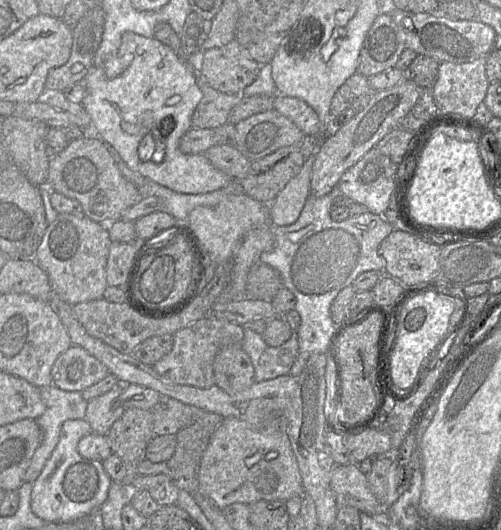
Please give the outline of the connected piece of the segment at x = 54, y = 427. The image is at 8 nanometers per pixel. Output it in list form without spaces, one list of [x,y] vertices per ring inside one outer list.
[[[55,385],[41,389],[45,412],[35,421],[42,431],[42,441],[36,449],[24,475],[24,481],[34,482],[55,449],[62,425],[67,420],[85,419],[88,401],[81,392],[64,391]]]

